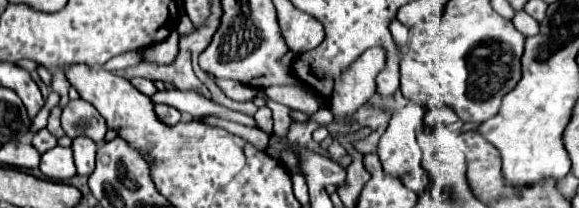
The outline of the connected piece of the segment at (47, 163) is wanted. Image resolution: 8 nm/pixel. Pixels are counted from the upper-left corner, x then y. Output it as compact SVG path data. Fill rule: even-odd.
M53 147L41 155L41 165L39 169L43 171L45 177L63 181L71 179L75 175L75 165L73 165L73 153L69 147Z

